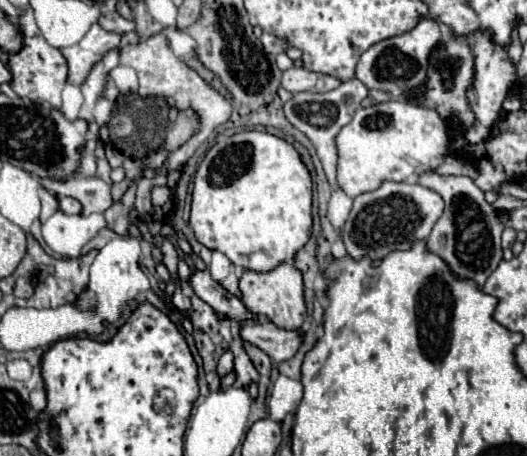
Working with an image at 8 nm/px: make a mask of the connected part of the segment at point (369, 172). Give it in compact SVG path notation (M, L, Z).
M386 100L358 108L352 122L336 138L338 144L338 184L350 196L378 190L386 180L404 182L422 172L436 170L450 154L448 126L436 110L410 104L406 100Z

